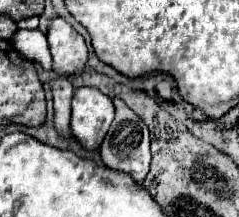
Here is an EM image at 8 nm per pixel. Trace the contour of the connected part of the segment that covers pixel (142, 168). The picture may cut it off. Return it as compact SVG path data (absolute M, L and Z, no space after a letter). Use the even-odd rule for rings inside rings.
M114 98L114 106L116 106L116 118L100 146L100 156L102 162L118 172L130 174L138 184L142 184L142 180L148 174L148 166L150 166L150 138L148 138L148 126L142 122L140 116L136 116L124 100Z

